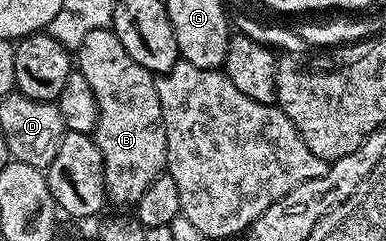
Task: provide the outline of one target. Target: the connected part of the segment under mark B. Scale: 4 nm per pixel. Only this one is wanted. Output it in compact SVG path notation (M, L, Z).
M110 28L91 31L81 40L77 49L77 68L92 86L93 96L97 96L99 115L93 137L103 157L103 184L107 187L107 197L119 206L134 207L141 200L145 188L149 188L149 184L164 173L167 164L165 124L161 116L161 100L157 96L156 75L141 68L141 64L137 64L137 60L125 52L121 40L117 40L115 31Z

